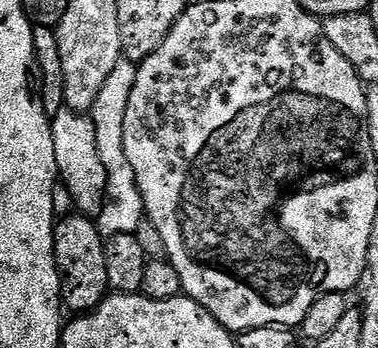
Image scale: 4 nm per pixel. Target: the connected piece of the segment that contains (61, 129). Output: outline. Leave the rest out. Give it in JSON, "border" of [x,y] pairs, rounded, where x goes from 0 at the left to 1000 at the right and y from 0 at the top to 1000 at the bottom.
{"border":[[[169,305],[135,336],[140,443],[151,443],[151,506],[190,557],[196,606],[212,621],[259,626],[283,578],[283,491],[257,431],[257,374],[238,330]]]}

